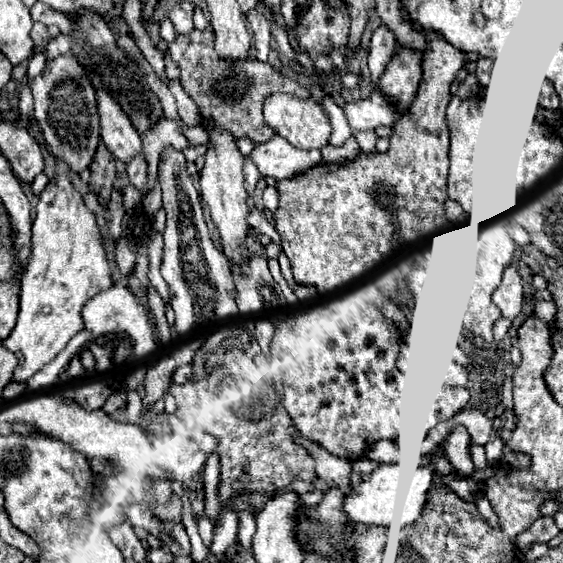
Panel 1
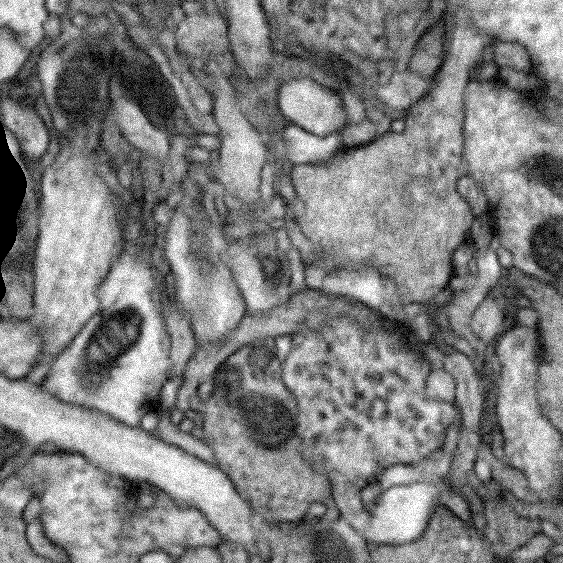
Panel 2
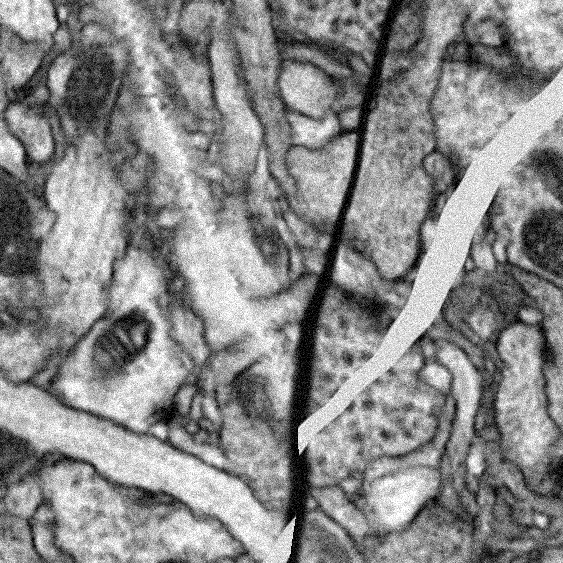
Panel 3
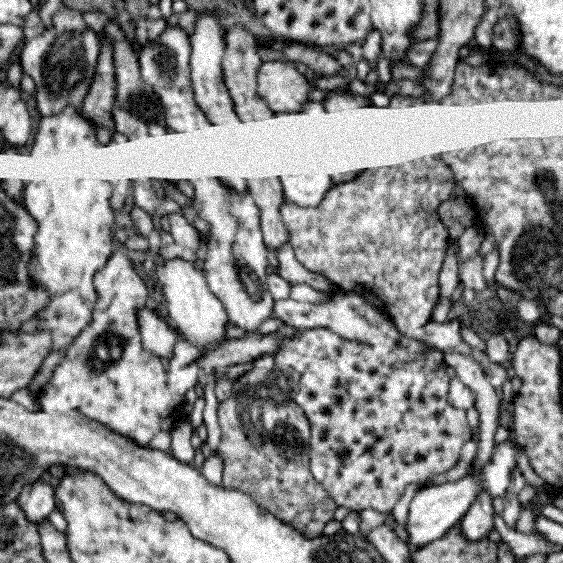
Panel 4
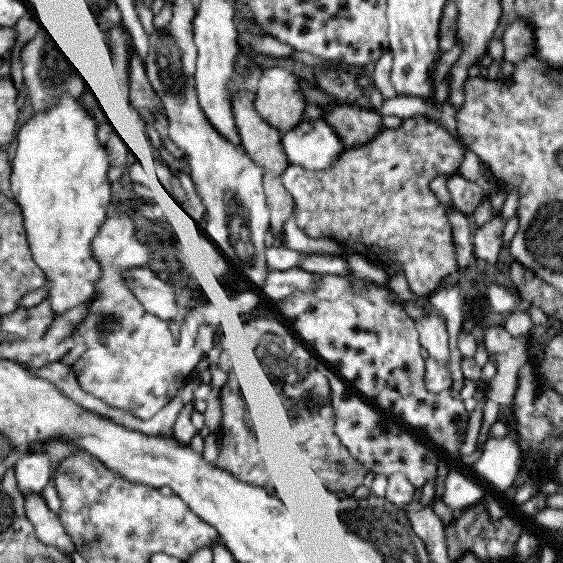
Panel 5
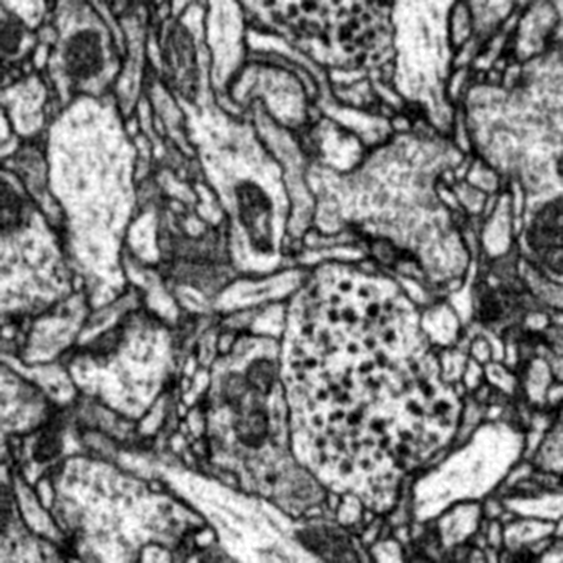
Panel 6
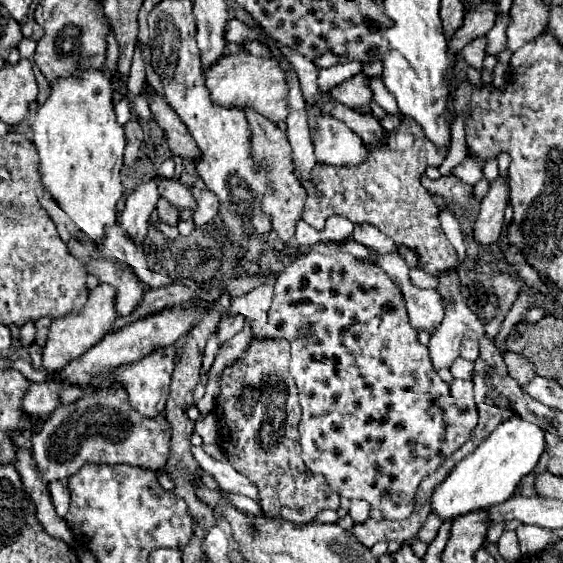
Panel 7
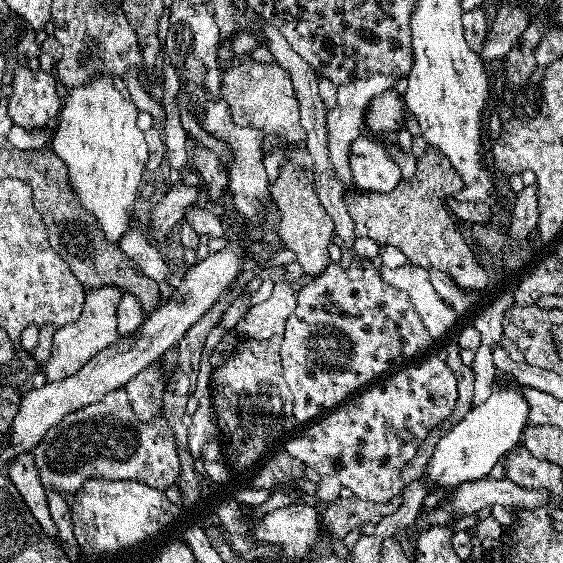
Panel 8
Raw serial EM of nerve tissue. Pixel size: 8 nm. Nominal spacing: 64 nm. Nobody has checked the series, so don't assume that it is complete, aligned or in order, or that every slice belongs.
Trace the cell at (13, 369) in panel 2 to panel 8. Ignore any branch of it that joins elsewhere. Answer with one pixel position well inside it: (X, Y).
(98, 328)

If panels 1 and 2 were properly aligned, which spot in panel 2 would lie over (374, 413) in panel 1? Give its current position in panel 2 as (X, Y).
(389, 438)

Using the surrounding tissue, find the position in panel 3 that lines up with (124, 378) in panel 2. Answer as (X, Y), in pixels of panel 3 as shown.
(132, 385)

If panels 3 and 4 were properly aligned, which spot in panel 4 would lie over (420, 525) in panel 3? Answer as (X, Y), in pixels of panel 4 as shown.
(449, 542)

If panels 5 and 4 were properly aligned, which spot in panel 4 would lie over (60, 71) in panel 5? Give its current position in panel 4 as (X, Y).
(66, 70)

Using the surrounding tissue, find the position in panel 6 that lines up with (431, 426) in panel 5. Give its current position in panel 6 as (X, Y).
(418, 415)

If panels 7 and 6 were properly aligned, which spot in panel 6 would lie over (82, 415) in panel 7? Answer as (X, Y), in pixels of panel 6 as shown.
(69, 409)

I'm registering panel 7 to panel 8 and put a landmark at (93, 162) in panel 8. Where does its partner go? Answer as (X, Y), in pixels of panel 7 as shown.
(74, 146)

